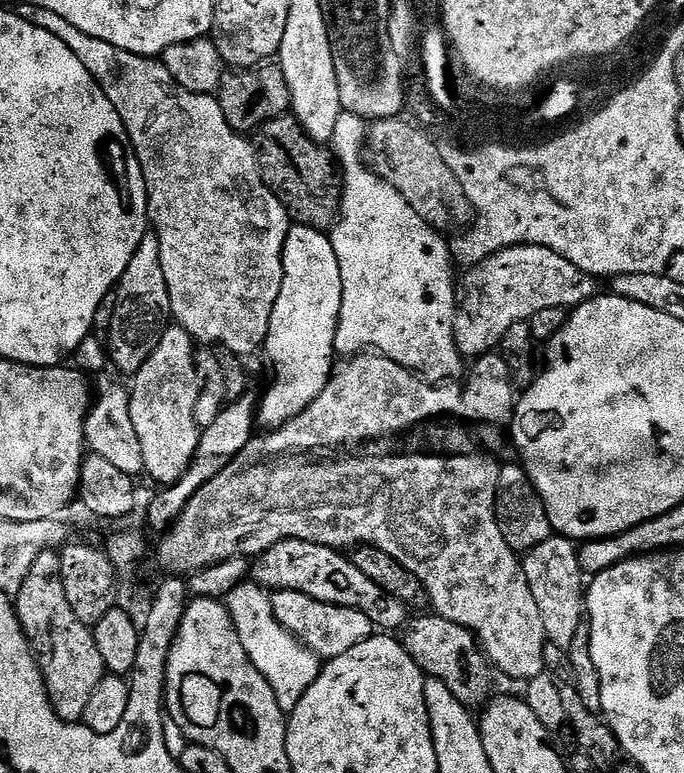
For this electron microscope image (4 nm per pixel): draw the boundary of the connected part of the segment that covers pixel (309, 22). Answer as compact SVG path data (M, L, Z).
M294 2L290 6L288 25L278 53L278 65L284 70L290 81L292 93L292 110L312 110L318 116L319 127L329 125L330 116L324 112L324 104L330 100L324 93L325 68L337 67L338 60L334 58L334 46L330 34L330 26L322 8L318 4L300 4Z

